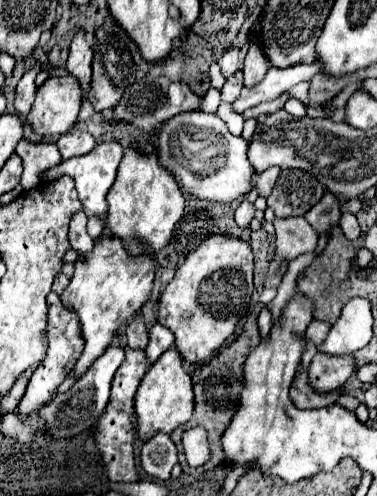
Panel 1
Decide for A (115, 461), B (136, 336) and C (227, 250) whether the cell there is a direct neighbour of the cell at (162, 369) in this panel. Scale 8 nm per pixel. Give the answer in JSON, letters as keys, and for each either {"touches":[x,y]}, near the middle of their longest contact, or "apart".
{"A":{"touches":[135,392]},"B":"apart","C":{"touches":[180,355]}}

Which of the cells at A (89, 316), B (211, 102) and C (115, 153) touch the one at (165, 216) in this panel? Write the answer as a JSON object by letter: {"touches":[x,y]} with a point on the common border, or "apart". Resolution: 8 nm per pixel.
{"A":{"touches":[127,248]},"B":"apart","C":{"touches":[112,183]}}

